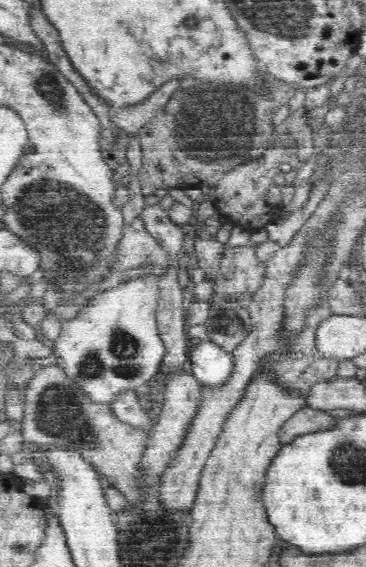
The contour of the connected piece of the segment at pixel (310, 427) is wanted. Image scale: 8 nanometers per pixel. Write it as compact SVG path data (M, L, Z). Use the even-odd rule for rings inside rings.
M305 407L296 412L278 431L278 439L283 445L291 444L294 438L306 433L314 433L332 428L334 420L327 411Z

